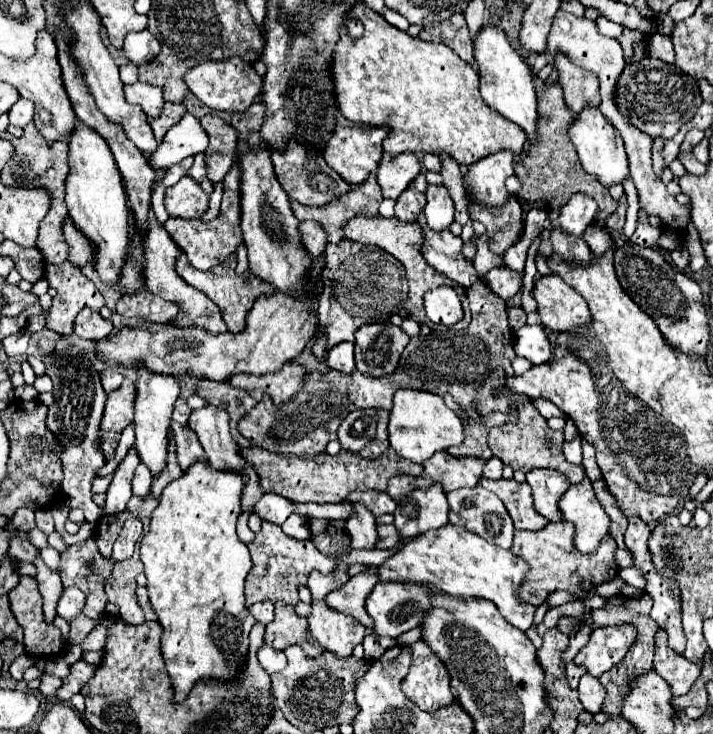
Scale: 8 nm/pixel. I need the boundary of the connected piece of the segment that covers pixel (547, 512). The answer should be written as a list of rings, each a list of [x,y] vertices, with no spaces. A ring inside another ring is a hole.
[[[532,469],[526,473],[526,483],[532,487],[534,509],[548,521],[562,521],[558,515],[558,499],[570,487],[568,479],[554,469]]]

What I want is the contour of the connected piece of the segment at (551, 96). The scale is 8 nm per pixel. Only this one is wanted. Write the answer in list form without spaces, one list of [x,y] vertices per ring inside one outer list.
[[[558,83],[542,87],[540,95],[538,95],[538,129],[536,129],[536,141],[530,143],[528,153],[524,153],[516,167],[514,173],[520,179],[522,187],[518,189],[516,197],[522,205],[522,213],[526,217],[530,205],[534,205],[536,201],[548,201],[552,205],[564,205],[566,199],[570,199],[570,195],[582,191],[586,195],[590,195],[592,199],[596,199],[598,203],[598,225],[604,227],[604,221],[608,215],[612,215],[618,207],[618,203],[610,197],[608,189],[592,175],[588,175],[580,161],[578,155],[574,151],[574,145],[570,143],[568,135],[566,135],[566,127],[570,125],[570,119],[574,117],[572,111],[566,107],[564,99],[562,99],[562,91],[558,91]]]

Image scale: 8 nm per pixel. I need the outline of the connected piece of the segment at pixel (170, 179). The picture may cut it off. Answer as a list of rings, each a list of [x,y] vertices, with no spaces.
[[[178,163],[178,165],[170,167],[170,169],[164,173],[164,177],[162,177],[162,185],[164,185],[164,187],[172,187],[174,183],[178,183],[178,181],[188,173],[188,165],[190,165],[190,163]]]

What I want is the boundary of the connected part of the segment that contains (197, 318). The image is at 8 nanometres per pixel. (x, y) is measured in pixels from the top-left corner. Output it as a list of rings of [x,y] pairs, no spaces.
[[[150,213],[150,227],[148,231],[144,233],[138,233],[134,231],[134,239],[142,241],[142,255],[146,259],[146,265],[144,265],[144,279],[146,279],[146,289],[154,295],[160,295],[162,299],[166,301],[172,301],[178,305],[178,315],[170,321],[174,327],[200,327],[204,331],[210,331],[214,335],[218,333],[224,333],[226,331],[226,325],[222,321],[222,317],[218,315],[218,307],[214,307],[214,303],[198,289],[190,287],[178,273],[176,273],[176,261],[180,257],[180,249],[178,245],[172,241],[172,237],[168,235],[168,231],[158,225],[154,213]]]

